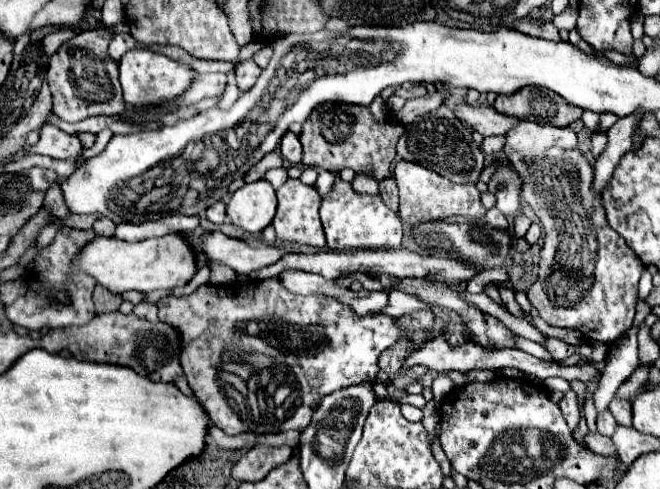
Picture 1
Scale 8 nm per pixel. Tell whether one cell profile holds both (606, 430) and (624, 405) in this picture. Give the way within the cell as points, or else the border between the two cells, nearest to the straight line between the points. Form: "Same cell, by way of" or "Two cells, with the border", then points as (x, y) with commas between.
Two cells, with the border (608, 409), (611, 411), (611, 414), (613, 414), (613, 416), (615, 417), (615, 420), (617, 421), (618, 425)

